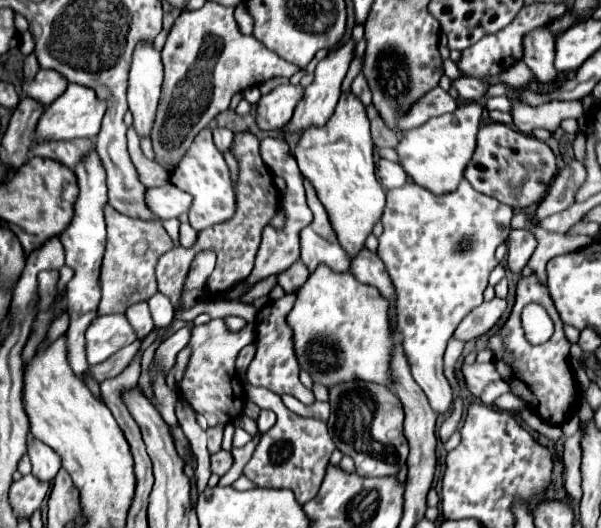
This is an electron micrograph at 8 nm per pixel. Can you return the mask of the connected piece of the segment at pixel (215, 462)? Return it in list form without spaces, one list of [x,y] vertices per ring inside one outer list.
[[[219,450],[217,454],[211,454],[211,472],[217,474],[217,476],[223,476],[233,464],[233,456],[231,452],[225,452],[225,450]]]

